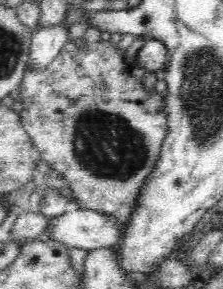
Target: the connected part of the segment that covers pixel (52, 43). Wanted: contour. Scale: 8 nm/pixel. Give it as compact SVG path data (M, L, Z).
M61 20L57 26L45 26L39 28L32 36L28 66L34 70L47 68L56 56L59 56L63 47L67 44L67 30Z

